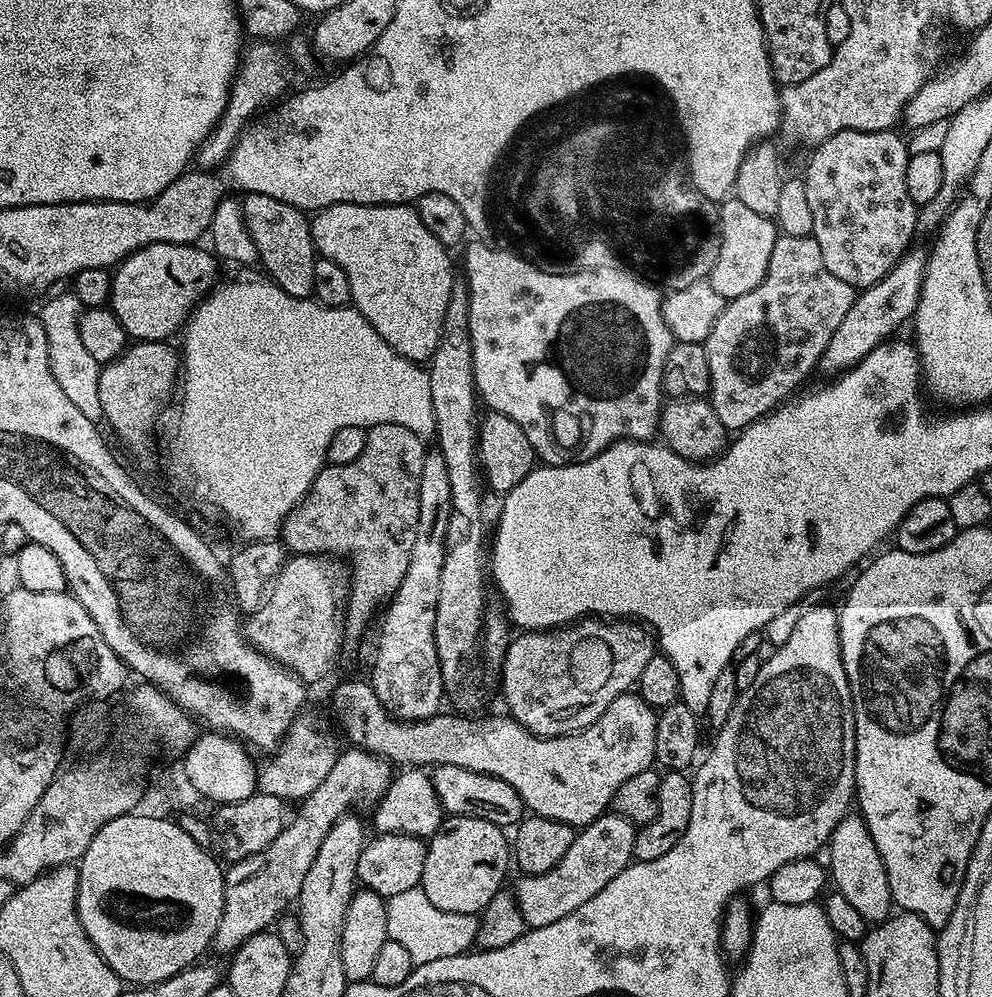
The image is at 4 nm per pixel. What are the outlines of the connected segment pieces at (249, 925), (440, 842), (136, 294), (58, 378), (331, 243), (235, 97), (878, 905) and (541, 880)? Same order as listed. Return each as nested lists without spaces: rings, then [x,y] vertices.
[[[355,746],[341,751],[330,774],[326,775],[322,784],[313,793],[299,801],[297,810],[289,819],[288,825],[266,846],[264,852],[253,856],[247,856],[244,860],[237,860],[224,873],[224,909],[222,910],[222,922],[218,922],[218,930],[212,939],[212,948],[215,951],[231,954],[243,946],[245,940],[249,940],[258,933],[271,929],[281,914],[285,911],[287,904],[295,905],[300,898],[302,890],[302,878],[306,878],[306,870],[310,870],[310,862],[314,862],[314,854],[318,854],[318,846],[322,846],[322,838],[330,834],[334,822],[338,818],[349,815],[359,804],[375,806],[380,803],[384,791],[390,786],[394,775],[394,768],[389,761],[374,755],[373,752],[366,752],[363,748]]]
[[[449,815],[441,824],[440,829],[427,841],[428,853],[426,866],[422,866],[420,887],[424,889],[426,898],[438,906],[438,910],[450,910],[454,914],[470,914],[475,916],[483,913],[484,908],[498,892],[505,887],[504,879],[510,868],[510,840],[505,829],[494,822],[486,822],[473,816]]]
[[[147,244],[115,265],[112,277],[112,298],[110,307],[118,322],[133,341],[167,341],[183,329],[193,308],[212,291],[216,280],[218,260],[207,247],[196,244]]]
[[[71,292],[52,297],[38,311],[38,319],[47,338],[47,357],[50,361],[50,372],[58,386],[65,391],[66,398],[78,407],[86,418],[99,421],[102,418],[101,403],[98,397],[98,378],[101,365],[87,353],[80,334],[80,316],[84,311],[83,304]]]
[[[335,204],[319,209],[311,217],[310,223],[313,246],[316,247],[317,253],[323,259],[338,262],[338,266],[342,266],[342,270],[346,270],[346,278],[350,278],[352,304],[364,315],[366,322],[370,322],[370,326],[374,326],[374,330],[378,330],[378,334],[382,334],[384,341],[395,352],[405,356],[406,359],[417,362],[431,360],[442,334],[446,310],[452,297],[454,277],[452,277],[452,260],[448,257],[449,249],[442,242],[438,242],[438,238],[434,238],[434,234],[430,234],[430,230],[422,222],[422,218],[417,214],[415,207],[412,204]]]
[[[256,42],[253,45],[249,52],[247,49],[243,53],[240,66],[236,70],[236,79],[232,81],[232,89],[228,91],[228,105],[222,118],[200,148],[198,164],[200,160],[199,167],[201,169],[212,170],[223,165],[245,125],[257,114],[263,113],[269,106],[275,105],[289,91],[289,89],[287,90],[289,53],[285,49],[284,53],[280,49],[283,47],[276,42]]]
[[[859,814],[842,817],[828,839],[827,852],[826,868],[830,873],[831,883],[832,880],[836,883],[835,891],[846,898],[867,922],[888,919],[894,908],[890,882],[886,866],[882,862],[882,854],[878,854],[878,846],[874,846],[874,838],[866,826],[864,817]]]
[[[605,814],[577,831],[574,842],[570,842],[570,850],[566,850],[556,868],[537,876],[521,875],[514,887],[514,895],[525,925],[545,928],[550,926],[550,922],[558,922],[558,918],[576,912],[582,902],[590,902],[590,898],[594,898],[610,878],[618,878],[618,874],[633,863],[637,831],[637,825],[625,816]]]

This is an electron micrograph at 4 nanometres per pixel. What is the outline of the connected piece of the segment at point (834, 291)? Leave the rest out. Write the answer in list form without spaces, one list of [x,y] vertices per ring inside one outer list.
[[[777,235],[766,278],[750,294],[725,303],[703,342],[710,362],[708,391],[722,426],[743,430],[785,403],[819,365],[826,342],[857,295],[857,289],[826,270],[813,236]]]

